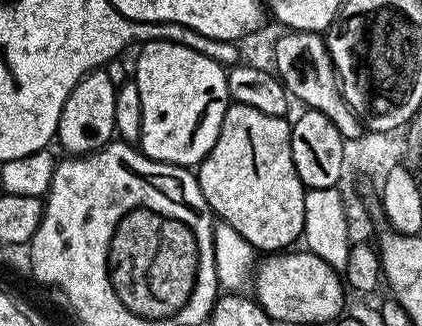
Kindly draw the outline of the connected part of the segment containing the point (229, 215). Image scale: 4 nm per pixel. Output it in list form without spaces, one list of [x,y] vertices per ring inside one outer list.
[[[228,104],[225,111],[225,119],[221,123],[221,131],[217,135],[217,139],[213,143],[213,147],[205,154],[202,161],[197,166],[197,176],[199,178],[199,186],[201,187],[201,195],[205,195],[207,205],[211,209],[212,214],[222,224],[233,227],[233,231],[237,231],[237,235],[241,235],[241,239],[245,239],[256,251],[262,251],[267,255],[274,255],[280,251],[287,251],[292,248],[291,245],[300,240],[305,227],[305,186],[301,178],[297,175],[297,167],[293,167],[293,151],[291,150],[291,121],[287,117],[274,117],[273,115],[265,115],[265,111],[253,111],[253,107],[245,107],[244,105]]]

